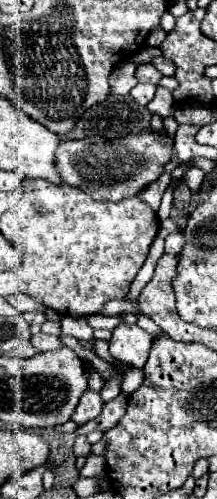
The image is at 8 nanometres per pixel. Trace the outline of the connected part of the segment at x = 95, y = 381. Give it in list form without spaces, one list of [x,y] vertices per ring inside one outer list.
[[[87,365],[90,376],[88,376],[88,388],[95,392],[100,392],[103,387],[103,379],[92,365]]]

